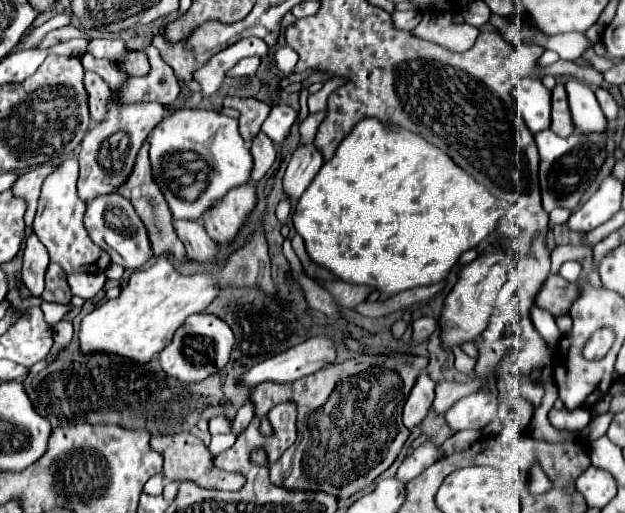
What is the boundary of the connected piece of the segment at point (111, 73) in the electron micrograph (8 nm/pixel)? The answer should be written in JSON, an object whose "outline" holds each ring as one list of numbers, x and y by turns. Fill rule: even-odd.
{"outline":[[85,54,85,56,81,58,81,62,83,62,83,68,97,72,97,74,109,84,109,88,113,88,113,90,117,90,117,88,127,80,127,74,121,72,115,62,97,60,97,58,93,58,91,54]]}

